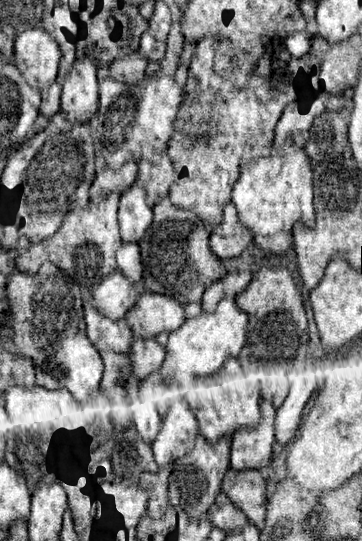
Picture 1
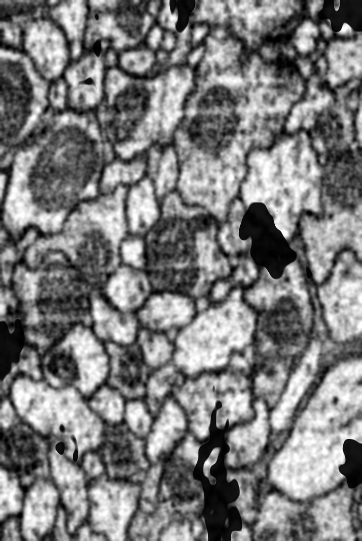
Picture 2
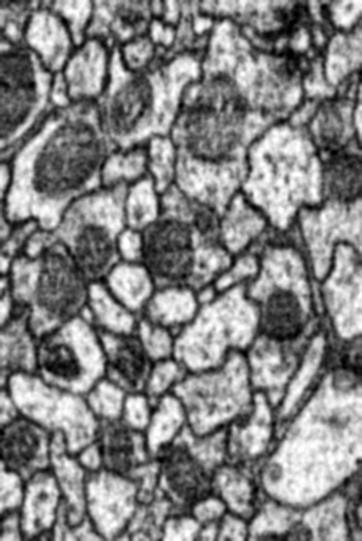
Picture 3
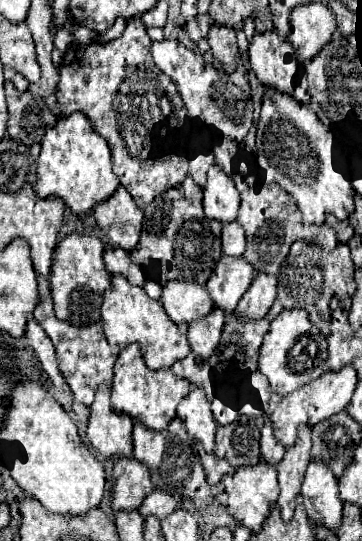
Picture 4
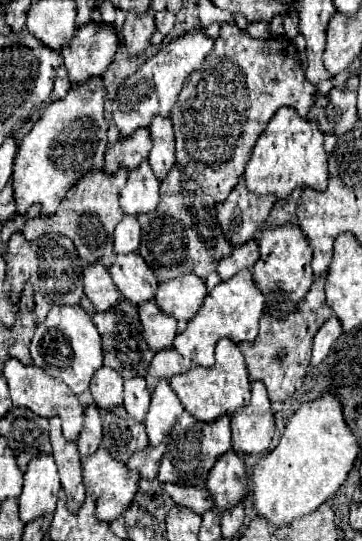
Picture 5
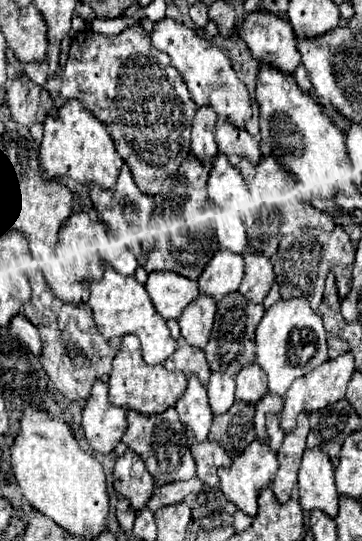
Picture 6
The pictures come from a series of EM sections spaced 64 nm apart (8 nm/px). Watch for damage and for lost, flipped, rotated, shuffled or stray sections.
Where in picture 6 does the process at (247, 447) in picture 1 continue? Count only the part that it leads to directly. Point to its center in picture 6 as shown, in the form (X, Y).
(103, 424)

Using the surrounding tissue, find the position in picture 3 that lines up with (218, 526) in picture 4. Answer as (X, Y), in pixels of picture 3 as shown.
(143, 526)

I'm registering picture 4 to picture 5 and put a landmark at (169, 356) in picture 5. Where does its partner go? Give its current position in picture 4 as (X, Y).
(192, 356)

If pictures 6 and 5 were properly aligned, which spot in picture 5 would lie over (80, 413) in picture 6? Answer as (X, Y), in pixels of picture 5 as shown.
(276, 411)

